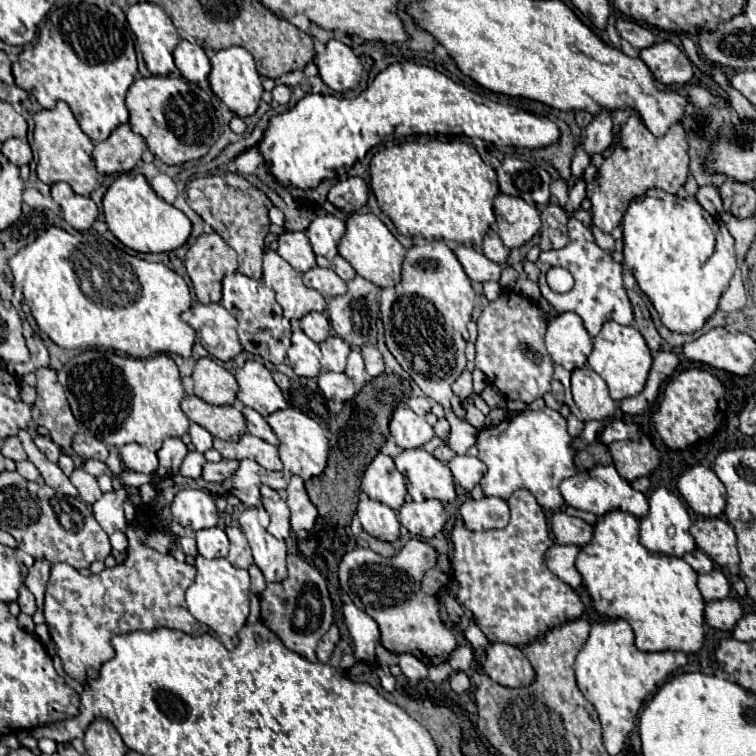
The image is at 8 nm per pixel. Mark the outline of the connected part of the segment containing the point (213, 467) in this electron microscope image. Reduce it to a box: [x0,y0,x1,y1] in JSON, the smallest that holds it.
[202,461,238,481]

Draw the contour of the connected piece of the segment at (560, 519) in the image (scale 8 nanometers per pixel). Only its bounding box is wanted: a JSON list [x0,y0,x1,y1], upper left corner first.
[550,513,592,547]

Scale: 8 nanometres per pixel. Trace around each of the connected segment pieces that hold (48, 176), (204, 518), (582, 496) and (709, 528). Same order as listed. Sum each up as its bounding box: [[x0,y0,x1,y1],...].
[[34,101,98,195],[172,489,220,531],[560,465,648,517],[690,517,740,575]]

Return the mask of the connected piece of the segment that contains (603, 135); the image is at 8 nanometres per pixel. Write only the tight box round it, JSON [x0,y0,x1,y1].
[584,109,612,155]

